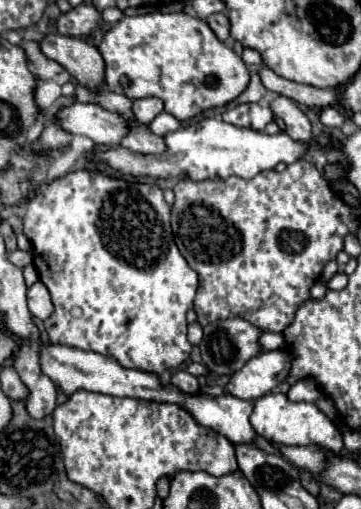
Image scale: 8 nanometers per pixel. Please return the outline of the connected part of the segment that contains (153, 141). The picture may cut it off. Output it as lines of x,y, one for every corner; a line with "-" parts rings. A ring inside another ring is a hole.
132,124
130,134
120,142
122,148
136,152
136,154
152,154
158,156
162,152
166,152
166,142
162,136
154,136
152,132
148,132
142,124

